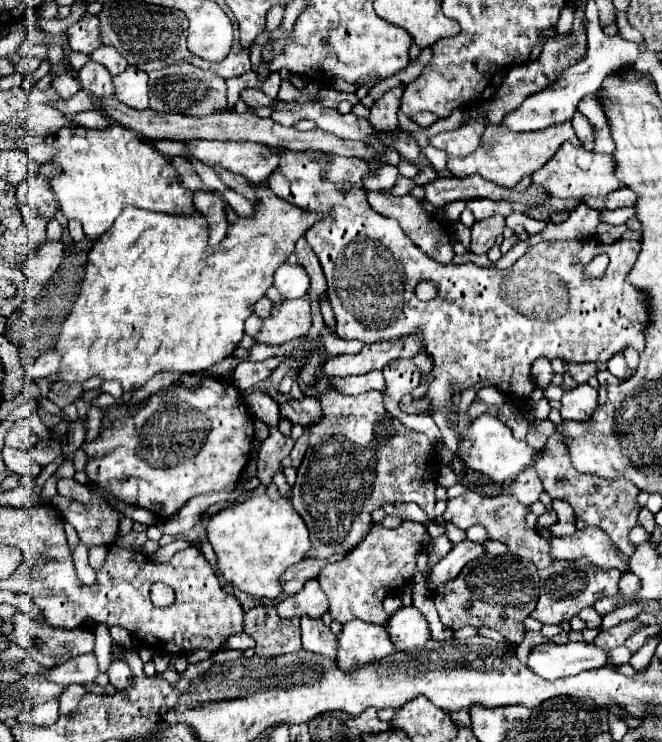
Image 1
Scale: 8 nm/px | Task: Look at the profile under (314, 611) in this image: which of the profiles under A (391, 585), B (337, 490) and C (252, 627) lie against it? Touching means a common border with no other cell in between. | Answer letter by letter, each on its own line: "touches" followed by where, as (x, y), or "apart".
A: touches (324, 593)
B: apart
C: touches (284, 617)

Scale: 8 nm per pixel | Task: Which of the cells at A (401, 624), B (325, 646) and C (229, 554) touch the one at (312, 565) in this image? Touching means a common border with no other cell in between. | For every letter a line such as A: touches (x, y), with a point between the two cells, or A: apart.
A: apart
B: apart
C: touches (282, 573)

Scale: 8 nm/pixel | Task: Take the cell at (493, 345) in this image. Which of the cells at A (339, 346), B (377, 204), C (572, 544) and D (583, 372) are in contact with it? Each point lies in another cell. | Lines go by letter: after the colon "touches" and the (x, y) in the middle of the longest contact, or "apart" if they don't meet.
A: touches (349, 339)
B: touches (403, 231)
C: apart
D: touches (581, 363)

